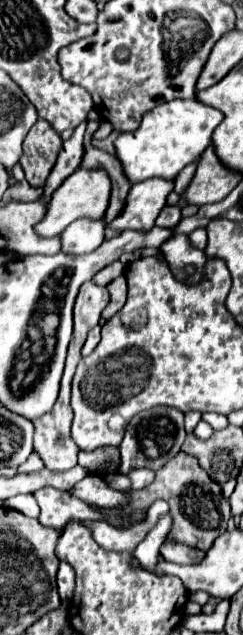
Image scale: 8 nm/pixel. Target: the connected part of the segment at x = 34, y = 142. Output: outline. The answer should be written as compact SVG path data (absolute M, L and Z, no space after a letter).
M38 119L24 139L24 155L20 159L20 165L26 173L26 181L32 187L44 187L56 163L60 147L60 135L44 119Z

